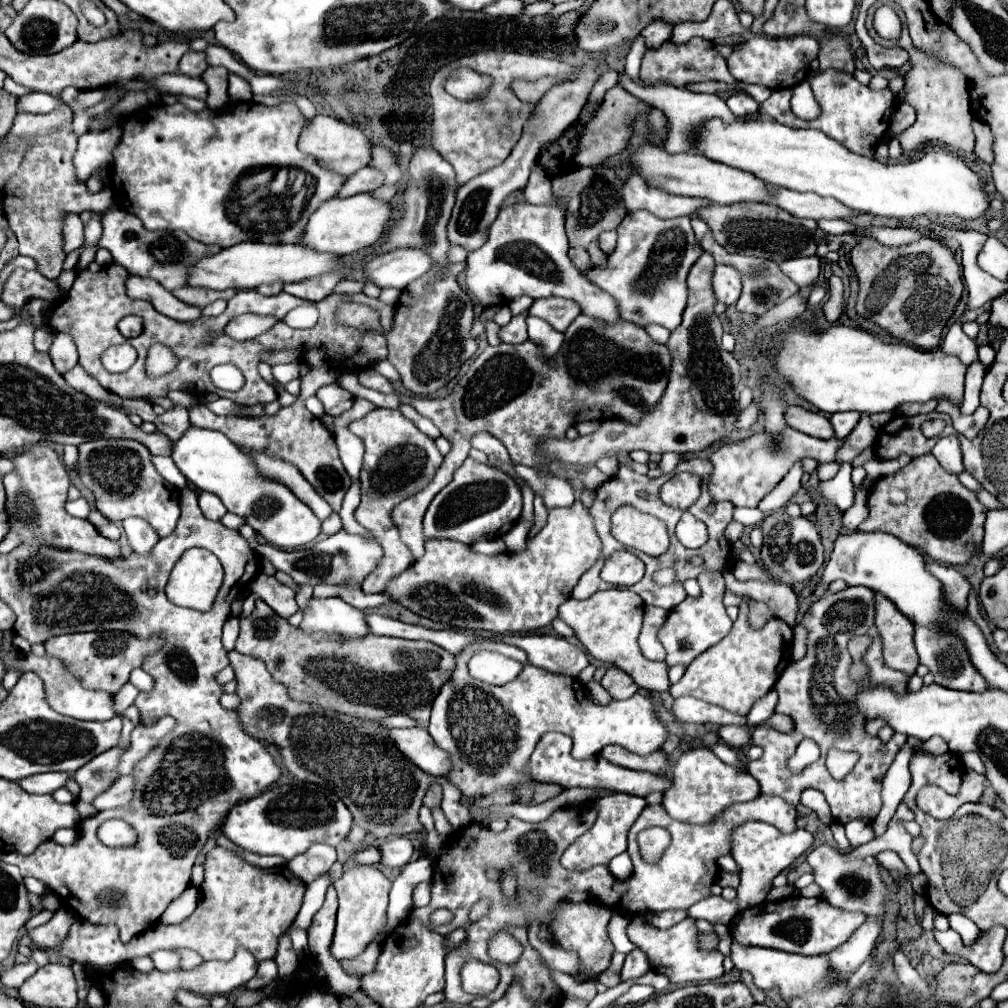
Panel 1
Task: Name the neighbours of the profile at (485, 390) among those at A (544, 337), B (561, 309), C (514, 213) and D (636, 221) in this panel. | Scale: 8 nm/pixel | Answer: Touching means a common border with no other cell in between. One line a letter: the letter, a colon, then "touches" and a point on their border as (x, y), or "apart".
A: touches (542, 351)
B: touches (571, 323)
C: touches (600, 319)
D: touches (631, 322)

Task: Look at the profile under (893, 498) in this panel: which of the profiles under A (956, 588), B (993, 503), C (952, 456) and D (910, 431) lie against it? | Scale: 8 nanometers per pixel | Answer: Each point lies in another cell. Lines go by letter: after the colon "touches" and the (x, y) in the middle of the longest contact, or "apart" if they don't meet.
A: touches (943, 563)
B: touches (981, 502)
C: touches (941, 466)
D: touches (919, 455)

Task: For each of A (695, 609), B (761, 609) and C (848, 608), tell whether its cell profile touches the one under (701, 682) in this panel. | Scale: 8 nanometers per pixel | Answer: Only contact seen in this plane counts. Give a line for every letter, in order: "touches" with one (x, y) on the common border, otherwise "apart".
A: touches (712, 645)
B: touches (749, 620)
C: touches (781, 674)

